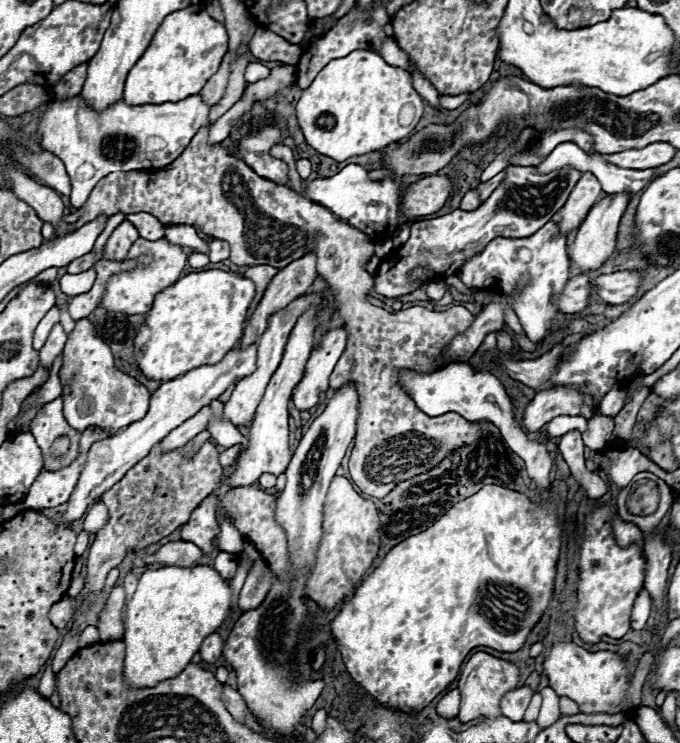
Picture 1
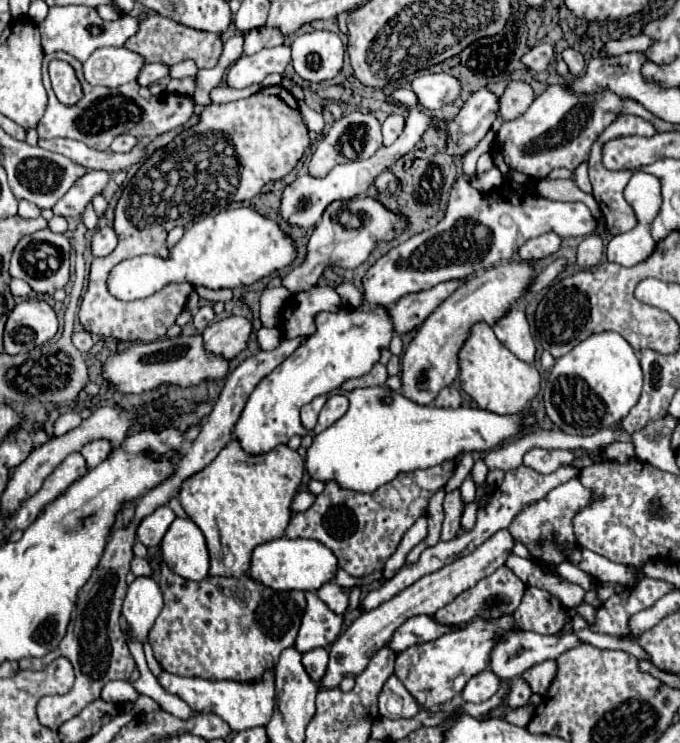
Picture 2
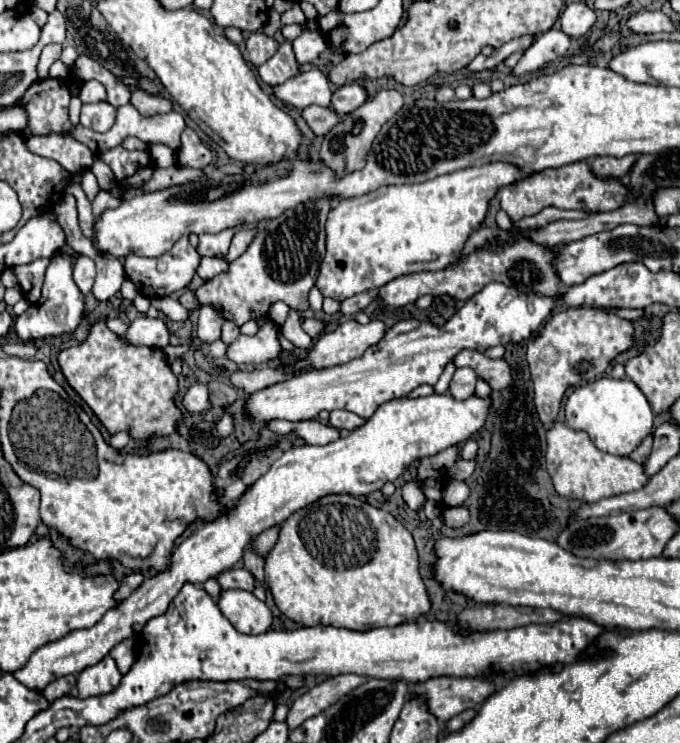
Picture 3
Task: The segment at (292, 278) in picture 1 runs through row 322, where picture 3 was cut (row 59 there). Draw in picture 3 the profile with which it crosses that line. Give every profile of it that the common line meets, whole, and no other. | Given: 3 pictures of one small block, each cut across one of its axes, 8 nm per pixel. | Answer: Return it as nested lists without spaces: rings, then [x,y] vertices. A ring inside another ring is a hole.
[[[252,32],[246,40],[246,56],[248,62],[252,62],[254,66],[264,64],[268,58],[272,58],[272,54],[276,54],[276,50],[278,50],[278,42],[266,36],[264,32]]]

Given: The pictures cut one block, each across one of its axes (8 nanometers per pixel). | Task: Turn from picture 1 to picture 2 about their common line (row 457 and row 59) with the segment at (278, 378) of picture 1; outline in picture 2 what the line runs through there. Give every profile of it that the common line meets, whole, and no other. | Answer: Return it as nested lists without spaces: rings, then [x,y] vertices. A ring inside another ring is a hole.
[[[288,46],[264,48],[254,56],[242,56],[226,76],[228,86],[246,88],[252,84],[262,84],[262,80],[268,74],[284,74],[288,62],[290,62]]]

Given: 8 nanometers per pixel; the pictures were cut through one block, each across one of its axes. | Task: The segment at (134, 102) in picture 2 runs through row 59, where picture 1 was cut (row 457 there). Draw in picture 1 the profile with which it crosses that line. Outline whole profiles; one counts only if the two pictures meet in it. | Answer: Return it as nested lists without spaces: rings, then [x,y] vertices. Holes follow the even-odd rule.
[[[56,398],[56,400],[44,404],[44,408],[34,418],[30,432],[34,434],[36,442],[42,448],[44,466],[46,468],[64,468],[64,466],[68,466],[78,456],[80,432],[72,430],[68,426],[68,422],[64,420],[64,414],[62,414],[62,398]],[[60,436],[68,436],[70,438],[70,450],[62,458],[54,458],[52,456],[52,442],[56,438],[60,438]]]

